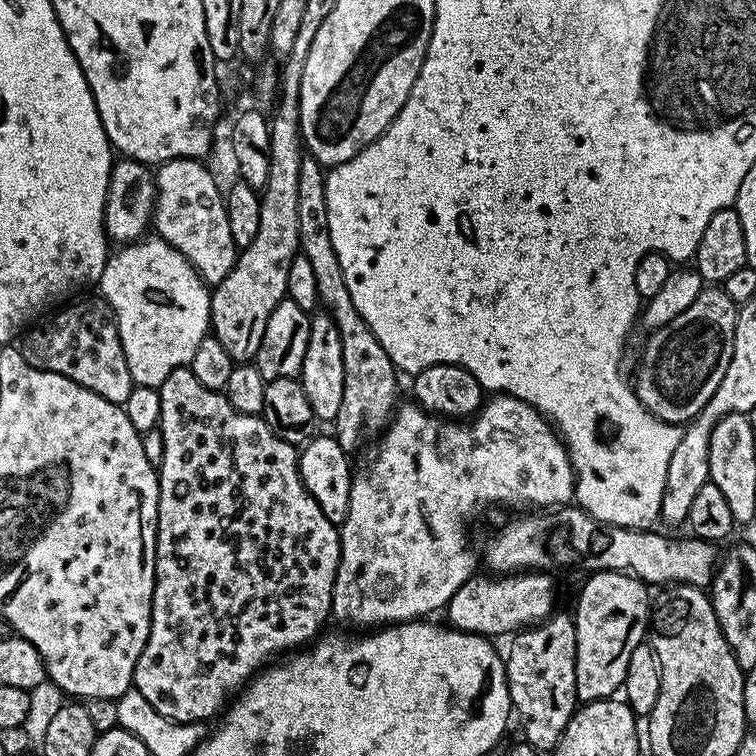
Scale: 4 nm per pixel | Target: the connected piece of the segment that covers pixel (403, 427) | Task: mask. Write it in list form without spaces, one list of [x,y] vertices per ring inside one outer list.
[[[489,395],[481,403],[480,410],[471,423],[433,416],[431,412],[425,412],[415,402],[401,403],[392,419],[388,421],[388,427],[375,441],[374,447],[376,449],[369,454],[368,461],[361,468],[357,467],[352,477],[350,510],[346,510],[346,518],[343,524],[339,525],[340,565],[338,566],[338,574],[334,578],[334,594],[332,595],[331,619],[333,621],[341,620],[344,624],[353,624],[354,627],[360,628],[356,630],[372,630],[377,626],[403,624],[410,620],[428,618],[431,617],[428,616],[431,612],[436,612],[439,608],[441,611],[448,605],[459,587],[472,578],[478,568],[477,553],[475,556],[468,549],[468,519],[479,508],[484,508],[487,504],[528,504],[524,506],[531,506],[536,510],[548,510],[553,506],[567,505],[574,496],[574,473],[572,462],[568,458],[567,448],[564,447],[552,425],[540,415],[536,408],[530,407],[525,400],[519,400],[513,396]]]

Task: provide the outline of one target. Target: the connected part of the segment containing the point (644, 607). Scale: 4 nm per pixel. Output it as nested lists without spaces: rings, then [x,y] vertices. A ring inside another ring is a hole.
[[[594,572],[587,579],[588,581],[580,588],[580,597],[576,600],[576,612],[574,611],[576,621],[576,698],[580,702],[607,700],[615,697],[623,689],[626,670],[630,666],[630,654],[634,654],[634,650],[639,644],[645,643],[646,633],[650,628],[650,604],[648,608],[650,588],[643,580],[637,580],[635,576],[627,576],[621,572]]]

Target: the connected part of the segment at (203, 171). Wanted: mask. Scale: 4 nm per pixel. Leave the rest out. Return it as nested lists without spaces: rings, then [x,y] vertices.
[[[183,156],[163,161],[155,169],[156,208],[152,211],[151,227],[155,235],[174,250],[178,250],[194,266],[201,280],[215,286],[230,274],[238,255],[233,236],[230,235],[230,218],[226,218],[224,192],[216,176],[199,159]]]

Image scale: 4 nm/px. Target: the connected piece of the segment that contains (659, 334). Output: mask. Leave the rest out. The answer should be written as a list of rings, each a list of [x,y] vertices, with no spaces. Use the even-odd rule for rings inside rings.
[[[708,286],[704,291],[678,314],[666,326],[655,329],[652,336],[644,344],[644,353],[640,356],[640,369],[636,372],[636,384],[634,391],[636,397],[659,420],[665,420],[671,424],[687,425],[710,402],[714,390],[722,382],[722,374],[726,374],[726,366],[730,366],[730,354],[734,346],[734,326],[738,306],[724,292],[723,287]]]

